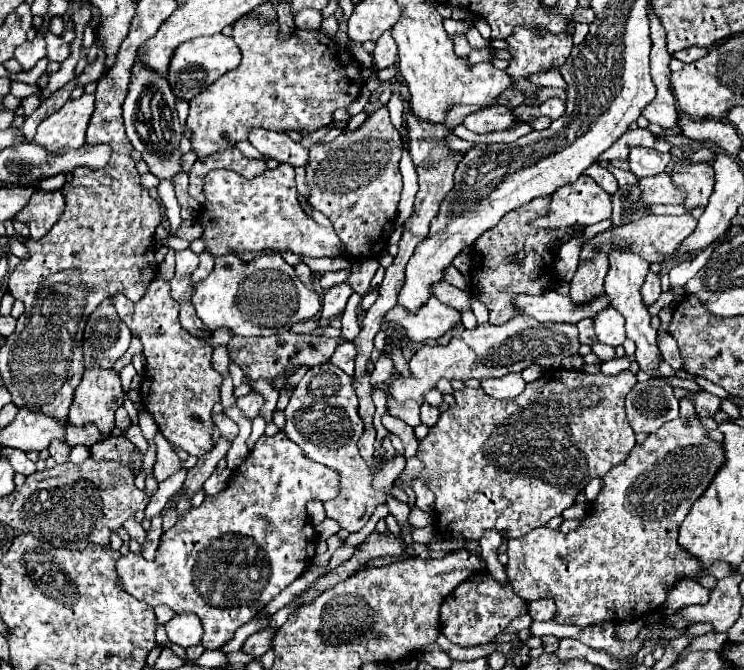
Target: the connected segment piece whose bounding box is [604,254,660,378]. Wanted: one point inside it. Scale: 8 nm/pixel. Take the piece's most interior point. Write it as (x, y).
(626, 274)

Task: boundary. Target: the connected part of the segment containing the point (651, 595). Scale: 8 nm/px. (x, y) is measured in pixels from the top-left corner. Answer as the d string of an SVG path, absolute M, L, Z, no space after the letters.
M674 418L672 422L666 422L642 444L636 444L630 456L602 478L604 486L592 502L592 512L574 532L562 534L560 530L540 528L532 530L532 534L508 540L510 560L506 564L506 574L516 594L528 602L552 598L556 602L556 616L552 620L578 628L644 618L648 612L660 610L666 596L680 580L702 574L700 560L678 544L678 528L690 512L690 506L712 482L720 462L724 462L720 444L708 438L708 432L698 418Z

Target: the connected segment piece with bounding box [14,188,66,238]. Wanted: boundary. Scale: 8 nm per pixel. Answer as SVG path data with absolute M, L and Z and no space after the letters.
M34 190L30 202L14 218L28 224L30 236L40 238L48 232L66 208L66 198L62 190Z

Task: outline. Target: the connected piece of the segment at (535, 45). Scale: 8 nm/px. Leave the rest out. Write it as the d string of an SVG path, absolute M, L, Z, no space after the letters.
M516 26L514 32L506 38L506 42L508 42L508 52L512 54L506 72L512 78L512 88L518 88L524 94L526 102L534 102L542 90L540 86L534 86L530 82L530 76L536 72L542 72L542 70L550 70L550 68L560 70L560 66L568 60L570 52L574 48L572 34L568 32L568 28L560 34L554 34L544 26L530 26L530 28L528 26Z

